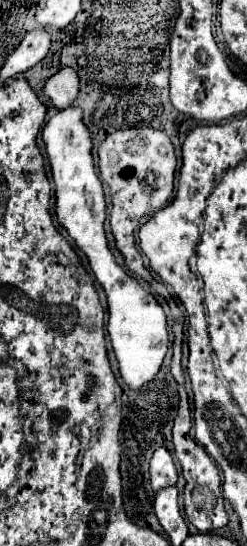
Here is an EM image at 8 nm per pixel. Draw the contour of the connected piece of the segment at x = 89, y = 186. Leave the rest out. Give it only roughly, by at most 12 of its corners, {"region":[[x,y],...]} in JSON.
{"region":[[81,107],[43,141],[57,221],[107,293],[107,331],[131,389],[167,353],[159,301],[115,261]]}

